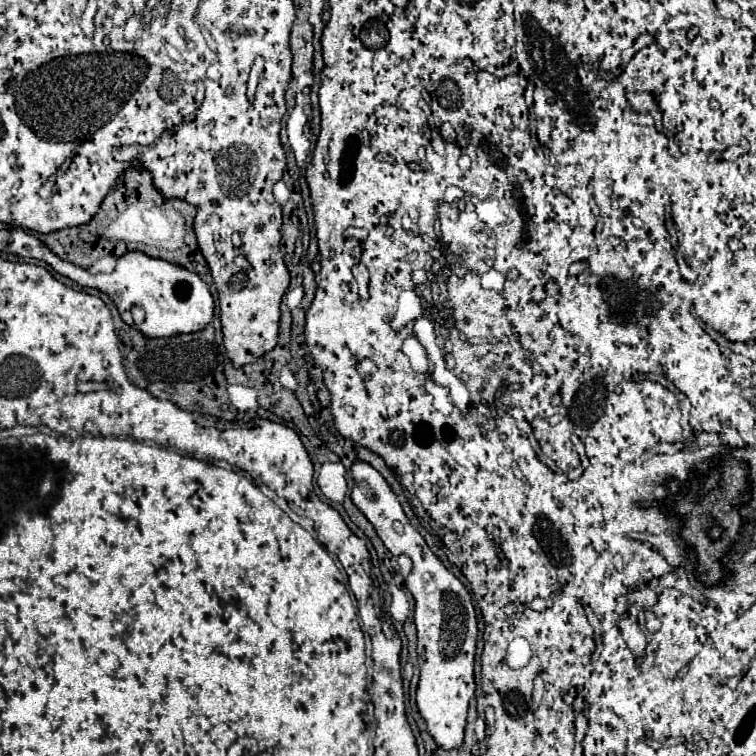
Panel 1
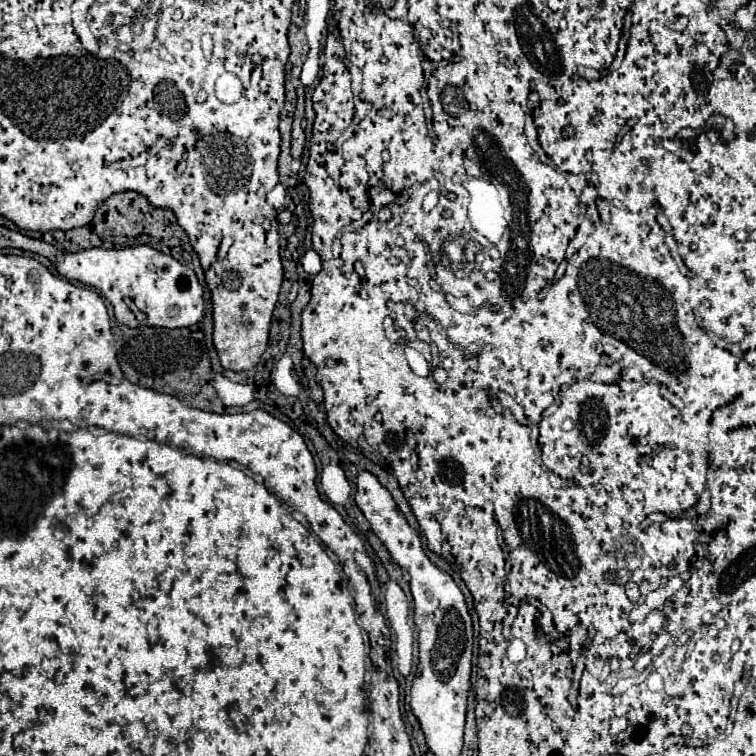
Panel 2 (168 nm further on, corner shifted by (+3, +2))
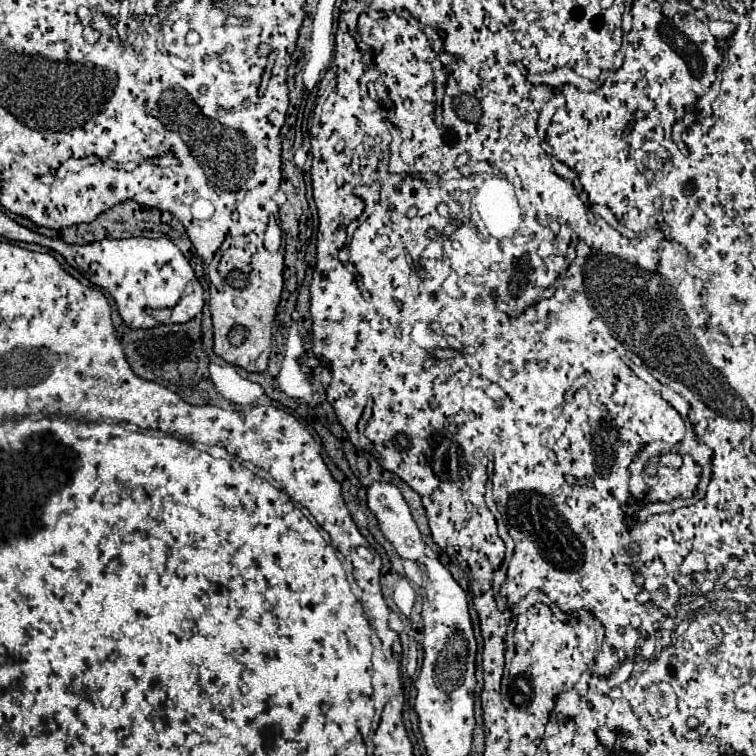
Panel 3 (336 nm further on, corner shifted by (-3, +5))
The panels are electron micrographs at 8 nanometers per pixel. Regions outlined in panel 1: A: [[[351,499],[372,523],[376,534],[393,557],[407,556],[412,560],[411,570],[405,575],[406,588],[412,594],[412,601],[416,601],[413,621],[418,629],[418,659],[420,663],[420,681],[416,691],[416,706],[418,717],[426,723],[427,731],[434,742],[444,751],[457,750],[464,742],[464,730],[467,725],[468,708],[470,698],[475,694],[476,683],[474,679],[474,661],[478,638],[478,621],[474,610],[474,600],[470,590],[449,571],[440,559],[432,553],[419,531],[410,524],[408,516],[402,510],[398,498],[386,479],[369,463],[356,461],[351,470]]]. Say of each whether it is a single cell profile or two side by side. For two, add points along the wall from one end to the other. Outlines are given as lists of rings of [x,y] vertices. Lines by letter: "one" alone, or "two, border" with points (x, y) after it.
A: one

